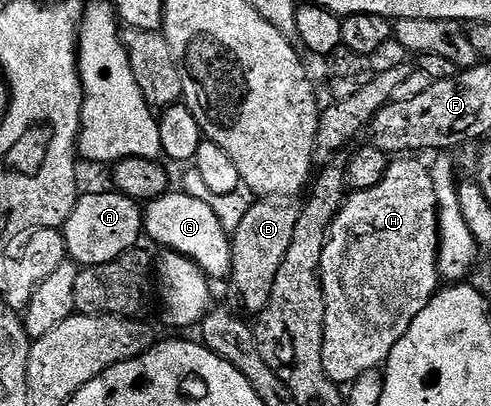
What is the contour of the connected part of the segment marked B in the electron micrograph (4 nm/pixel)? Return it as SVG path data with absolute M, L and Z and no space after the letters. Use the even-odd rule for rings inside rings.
M261 199L256 203L258 205L250 204L246 208L243 223L239 223L230 238L232 261L227 276L228 304L243 315L258 315L267 308L279 265L291 246L298 214L289 203L278 203L273 199Z

